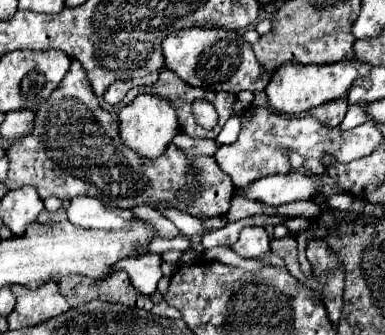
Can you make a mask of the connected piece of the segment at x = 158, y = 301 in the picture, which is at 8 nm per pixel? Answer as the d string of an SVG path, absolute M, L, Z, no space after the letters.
M155 292L155 294L151 296L151 300L153 300L153 304L155 304L153 310L151 310L153 314L157 314L157 316L167 316L167 318L181 318L181 312L179 312L177 308L169 306L159 292Z

